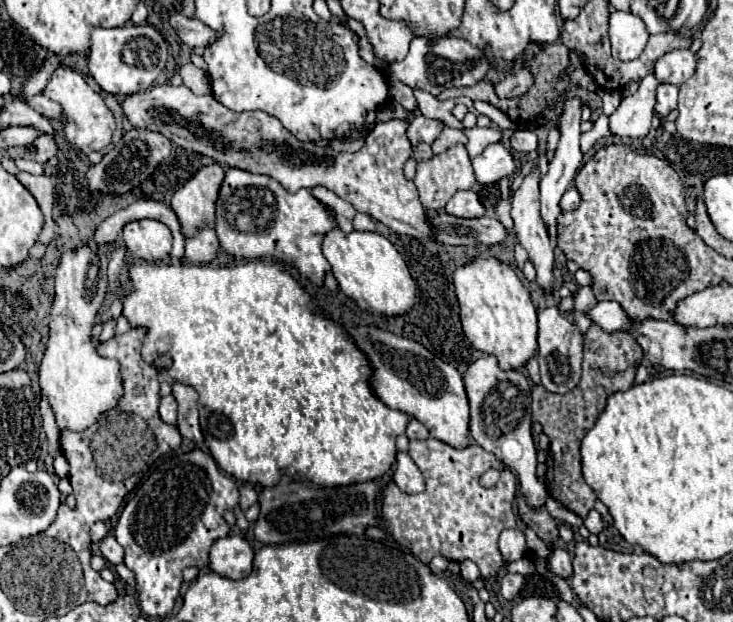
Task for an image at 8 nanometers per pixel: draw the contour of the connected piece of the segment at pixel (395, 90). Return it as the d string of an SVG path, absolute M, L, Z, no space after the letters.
M393 80L389 82L389 96L391 96L395 102L399 102L403 108L407 108L407 110L415 110L415 108L419 106L413 90L411 90L409 86L401 84L401 82L393 82Z

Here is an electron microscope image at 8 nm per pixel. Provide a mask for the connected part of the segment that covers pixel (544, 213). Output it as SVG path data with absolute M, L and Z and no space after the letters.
M567 98L565 100L565 108L563 108L563 114L559 116L559 128L561 128L561 140L559 140L559 146L555 150L555 156L553 160L549 162L549 170L545 176L541 176L541 218L543 222L547 224L549 228L549 234L555 238L557 236L557 226L555 226L555 220L557 220L557 214L561 212L559 208L559 200L563 196L563 192L569 188L571 180L575 178L579 166L581 166L581 160L583 160L583 152L579 148L579 126L581 126L581 100L579 98Z

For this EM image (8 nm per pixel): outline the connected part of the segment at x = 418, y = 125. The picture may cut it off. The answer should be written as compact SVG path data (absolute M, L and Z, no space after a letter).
M419 116L419 122L411 122L411 126L407 130L407 138L409 138L411 146L415 146L419 142L433 144L433 140L439 136L441 128L443 128L443 122Z

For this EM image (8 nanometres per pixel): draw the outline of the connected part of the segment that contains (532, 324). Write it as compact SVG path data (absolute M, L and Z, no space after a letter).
M477 256L453 272L461 326L467 340L493 354L503 370L517 370L537 354L537 312L529 290L517 272L495 256Z

